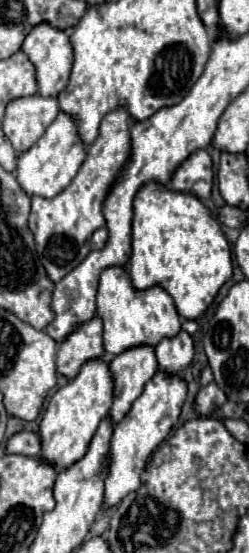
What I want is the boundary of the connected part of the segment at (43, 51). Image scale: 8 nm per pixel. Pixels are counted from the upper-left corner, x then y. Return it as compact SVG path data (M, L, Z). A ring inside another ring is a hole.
M42 21L26 35L22 51L36 67L38 93L44 97L58 97L58 93L68 85L74 61L70 35Z

